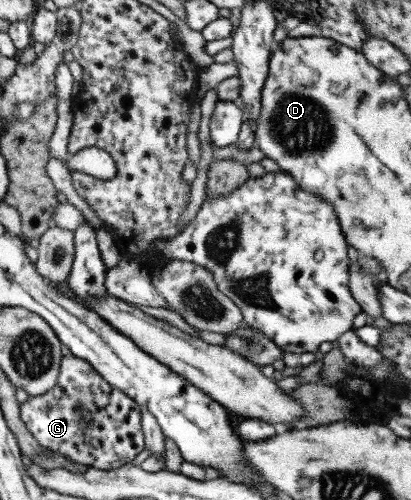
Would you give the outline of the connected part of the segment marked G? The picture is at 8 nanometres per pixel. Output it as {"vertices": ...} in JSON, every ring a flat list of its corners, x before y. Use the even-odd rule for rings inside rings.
{"vertices":[[66,352,61,358,57,383,54,386,45,395,30,396,24,403,19,403,23,423,26,423,31,435,43,447,51,449,73,462,100,470,117,469,132,462,143,451,145,443,140,406,131,397,105,381,88,361],[80,417,85,420,90,419,90,421,80,426]]}

